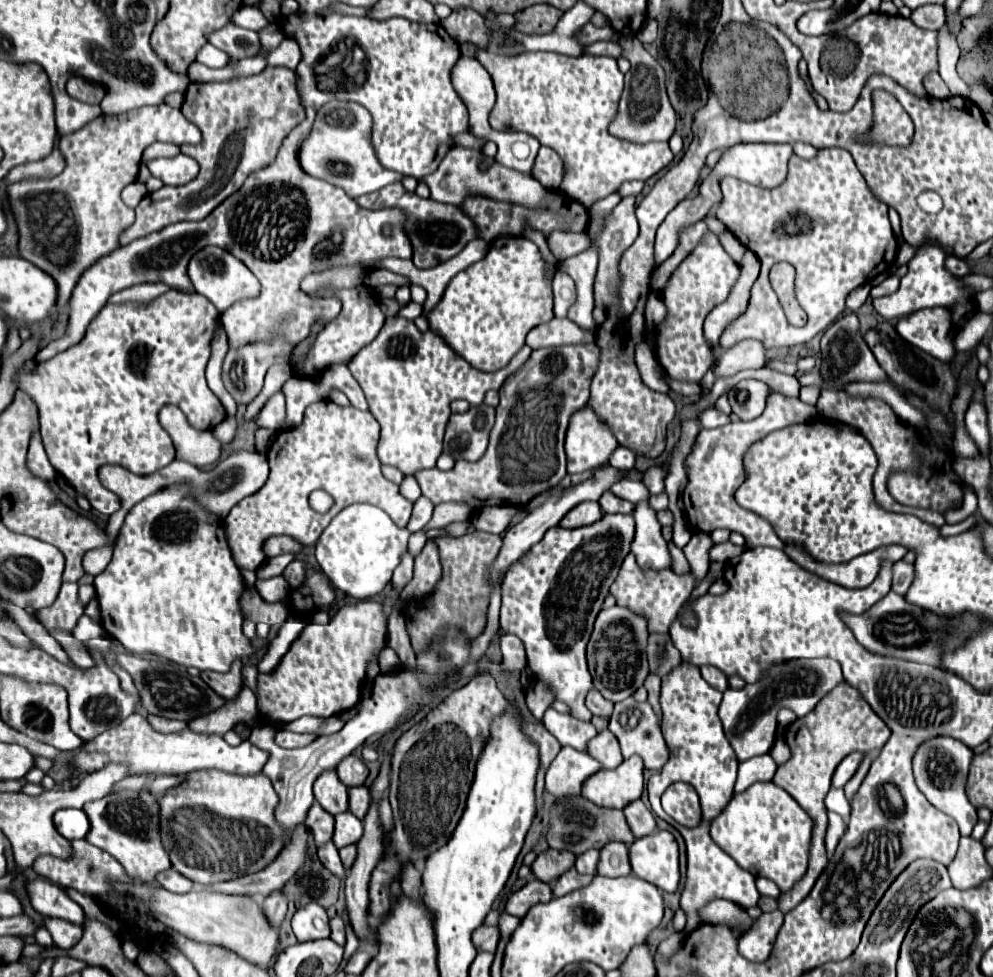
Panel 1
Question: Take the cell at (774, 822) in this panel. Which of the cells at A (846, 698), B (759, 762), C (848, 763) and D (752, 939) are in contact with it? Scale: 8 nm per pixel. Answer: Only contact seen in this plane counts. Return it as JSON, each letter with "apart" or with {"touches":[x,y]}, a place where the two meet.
{"A":{"touches":[811,836]},"B":{"touches":[752,784]},"C":"apart","D":"apart"}

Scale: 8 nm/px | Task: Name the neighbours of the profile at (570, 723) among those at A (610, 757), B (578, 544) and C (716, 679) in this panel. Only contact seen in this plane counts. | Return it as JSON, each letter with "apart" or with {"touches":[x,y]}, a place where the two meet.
{"A":{"touches":[589,740]},"B":{"touches":[578,718]},"C":"apart"}

